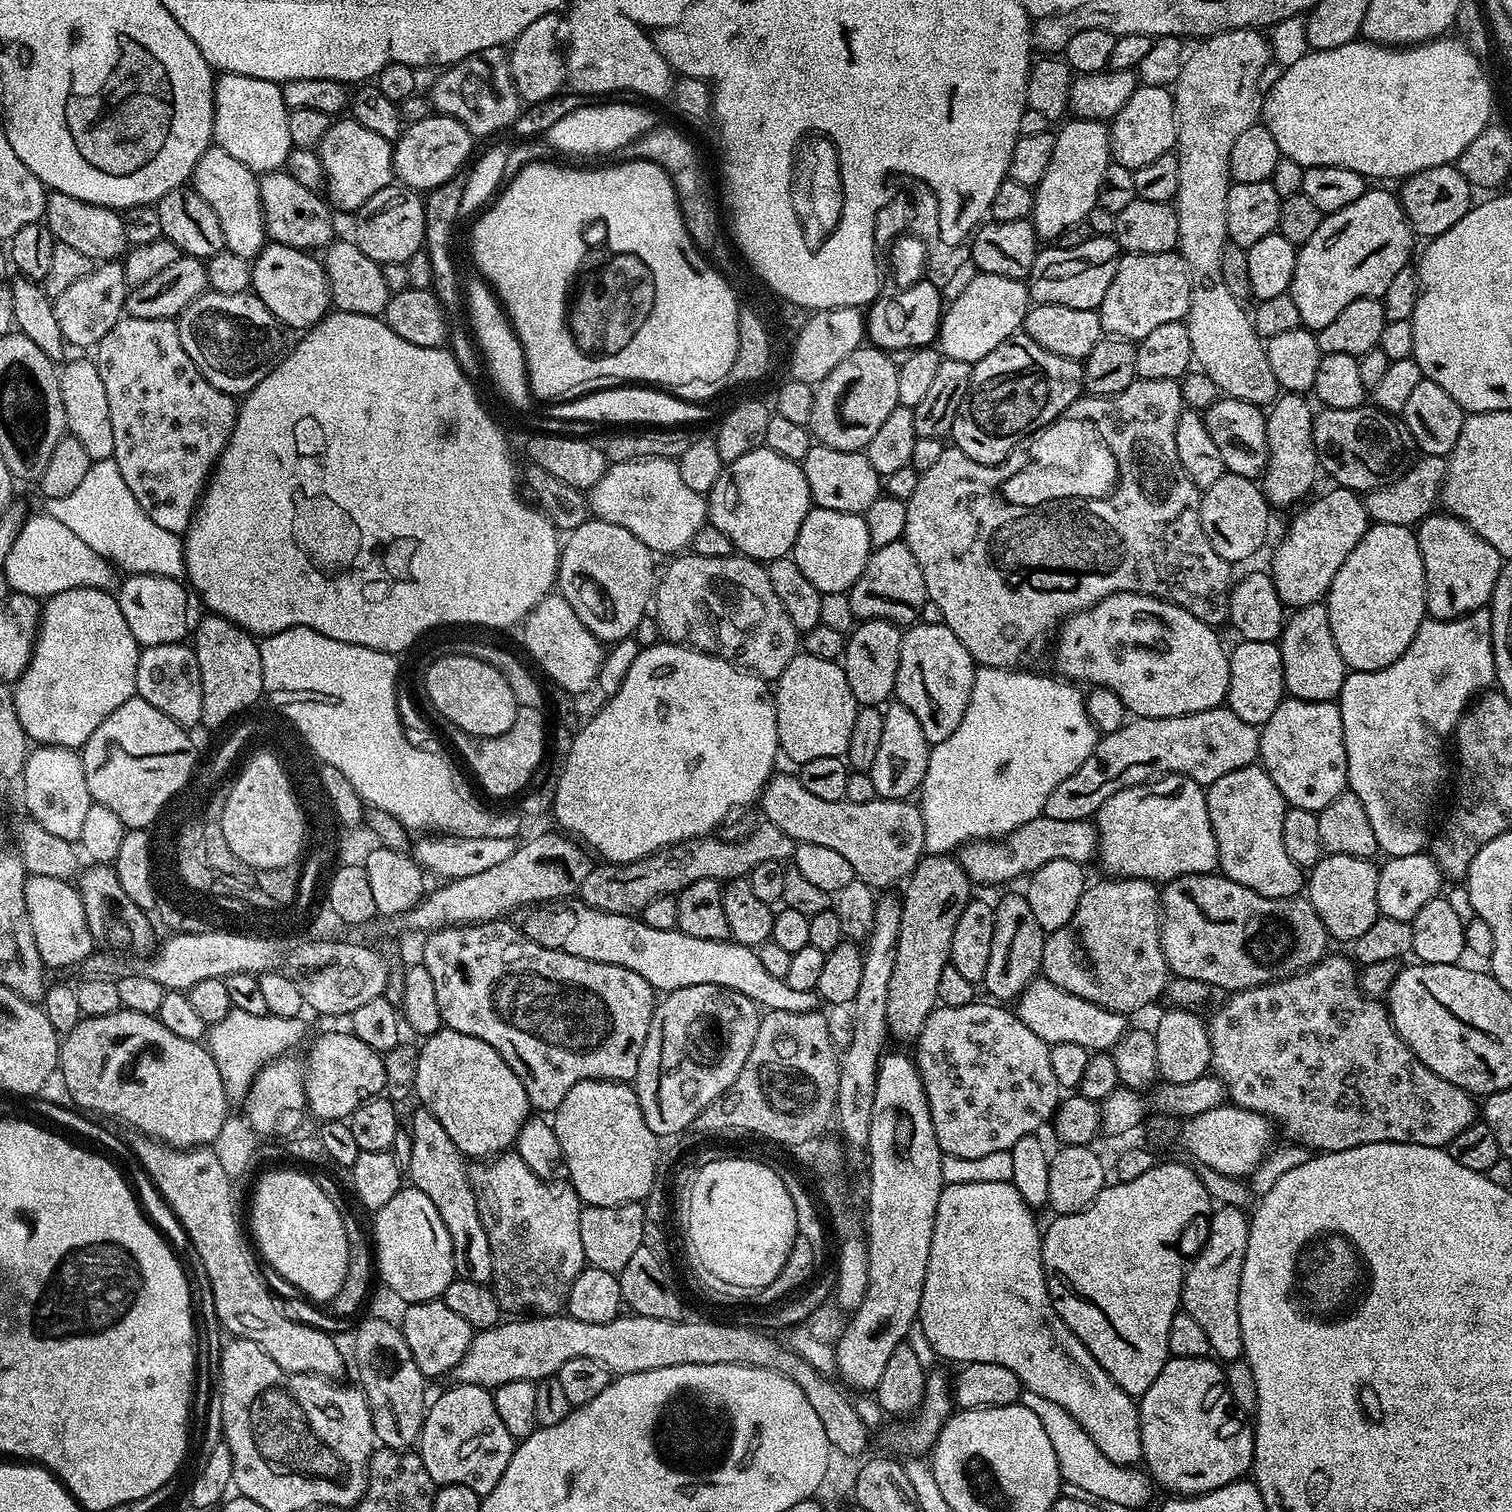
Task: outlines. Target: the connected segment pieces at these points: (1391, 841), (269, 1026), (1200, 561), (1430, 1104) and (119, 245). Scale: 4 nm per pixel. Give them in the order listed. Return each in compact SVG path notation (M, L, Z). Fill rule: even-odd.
M1487 607L1479 608L1466 616L1459 616L1453 620L1434 620L1425 618L1418 626L1418 634L1406 646L1406 650L1397 660L1390 662L1382 670L1369 672L1349 671L1342 682L1342 690L1338 697L1340 713L1342 714L1342 730L1344 731L1344 745L1346 746L1346 770L1348 771L1347 791L1353 792L1362 802L1366 810L1366 818L1370 818L1370 826L1374 830L1376 847L1385 857L1405 856L1425 851L1430 840L1428 832L1428 811L1436 800L1436 791L1444 780L1444 743L1449 743L1450 737L1455 733L1456 724L1464 715L1470 701L1479 697L1485 690L1496 684L1496 671L1494 670L1494 646L1492 645L1492 613Z
M233 1008L222 1022L211 1025L206 1032L206 1047L211 1052L222 1074L224 1089L229 1101L242 1102L248 1097L254 1078L264 1065L285 1055L287 1048L292 1048L304 1036L303 1019L278 1018L277 1016L259 1016L246 1014Z
M1136 378L1132 384L1126 386L1120 393L1112 396L1093 396L1082 394L1068 408L1066 416L1070 419L1086 420L1093 425L1103 437L1106 447L1113 452L1117 460L1119 480L1112 492L1105 499L1101 500L1078 500L1068 504L1056 501L1054 508L1050 506L1050 512L1030 512L1022 518L1012 518L1014 510L1004 508L1004 504L996 504L990 500L992 485L996 484L993 471L982 462L974 462L962 450L955 446L945 447L944 453L938 457L938 462L930 466L930 470L920 473L920 481L914 489L914 494L906 501L906 530L903 534L903 541L910 546L910 554L914 554L918 566L922 570L922 578L926 578L926 590L931 607L940 611L939 619L954 633L958 642L966 646L973 661L985 668L1015 668L1028 666L1031 660L1040 656L1044 643L1057 631L1058 625L1067 620L1076 612L1084 612L1092 608L1102 598L1106 598L1115 592L1137 592L1153 596L1159 600L1168 600L1171 604L1177 604L1186 609L1194 618L1213 626L1223 625L1228 619L1228 597L1232 591L1234 575L1230 569L1229 561L1223 560L1210 546L1210 538L1206 538L1206 530L1202 530L1202 518L1200 517L1201 489L1182 470L1182 462L1178 459L1178 445L1174 442L1174 434L1178 430L1178 418L1180 413L1185 411L1186 405L1180 393L1180 385L1176 380L1142 380Z
M1329 954L1317 964L1307 968L1305 972L1295 972L1284 980L1271 980L1269 984L1243 988L1241 992L1231 993L1224 1004L1211 1013L1207 1021L1210 1050L1212 1051L1211 1071L1224 1083L1227 1099L1237 1108L1245 1108L1247 1112L1257 1112L1267 1116L1277 1125L1284 1124L1287 1139L1301 1149L1321 1152L1337 1152L1350 1150L1354 1146L1366 1146L1374 1142L1394 1142L1395 1144L1417 1144L1431 1148L1444 1148L1455 1136L1462 1134L1471 1124L1477 1123L1478 1104L1469 1093L1458 1086L1446 1082L1446 1078L1438 1078L1434 1070L1425 1066L1412 1053L1410 1046L1402 1042L1402 1038L1394 1030L1392 1019L1388 1017L1388 1009L1379 999L1365 996L1360 991L1358 968L1347 955Z
M49 191L44 220L59 243L86 254L86 258L93 262L119 261L130 247L124 229L124 217L115 208L103 208L78 198L70 198L70 194Z

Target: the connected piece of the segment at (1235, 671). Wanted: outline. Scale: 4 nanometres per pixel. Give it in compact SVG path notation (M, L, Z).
M1240 640L1236 649L1231 649L1228 657L1230 666L1230 686L1226 706L1242 722L1250 722L1257 726L1263 724L1278 710L1281 700L1285 699L1284 675L1282 674L1282 654L1276 642L1254 642Z

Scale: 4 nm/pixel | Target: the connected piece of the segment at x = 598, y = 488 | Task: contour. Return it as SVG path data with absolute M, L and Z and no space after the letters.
M666 456L612 464L587 493L587 500L595 519L614 522L614 526L630 530L630 534L654 554L683 553L709 523L707 499L682 482L679 463Z

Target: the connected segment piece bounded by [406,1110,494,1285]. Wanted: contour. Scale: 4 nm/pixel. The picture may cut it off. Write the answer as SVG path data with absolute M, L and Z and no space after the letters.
M417 1110L412 1116L412 1149L410 1150L410 1166L406 1176L411 1187L422 1190L430 1202L434 1202L434 1210L438 1210L438 1218L442 1218L442 1226L446 1226L446 1234L450 1234L450 1246L454 1254L454 1270L457 1277L470 1282L491 1285L492 1251L490 1238L486 1238L486 1226L482 1226L482 1218L478 1214L478 1202L472 1189L472 1177L466 1167L465 1157L450 1142L450 1134L442 1130L442 1122L423 1110Z

